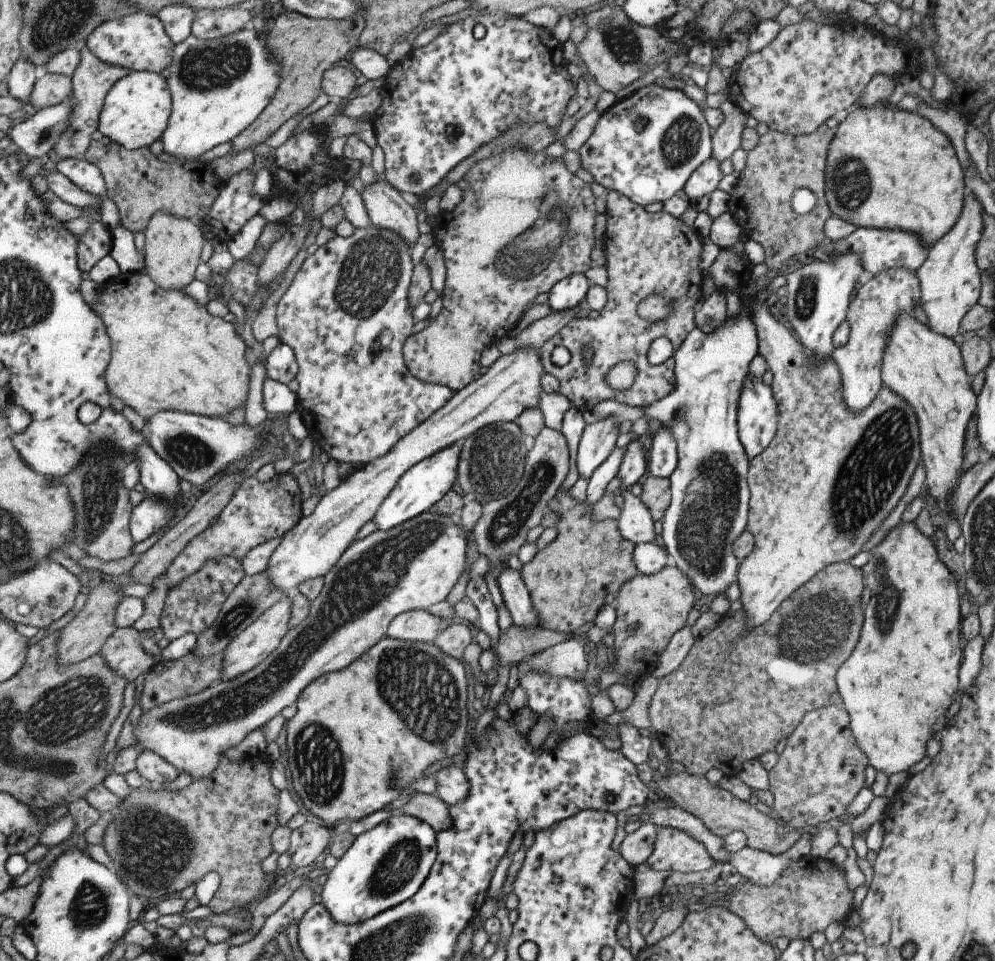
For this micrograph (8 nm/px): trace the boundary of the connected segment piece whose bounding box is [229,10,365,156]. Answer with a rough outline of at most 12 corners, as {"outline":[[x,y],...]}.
{"outline":[[363,15],[275,16],[267,49],[278,90],[229,156],[272,136],[322,91],[354,46]]}

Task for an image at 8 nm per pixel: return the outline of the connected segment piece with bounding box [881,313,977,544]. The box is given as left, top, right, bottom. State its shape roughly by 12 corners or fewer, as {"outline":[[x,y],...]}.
{"outline":[[901,313],[883,385],[916,413],[924,484],[944,508],[977,395],[959,339]]}

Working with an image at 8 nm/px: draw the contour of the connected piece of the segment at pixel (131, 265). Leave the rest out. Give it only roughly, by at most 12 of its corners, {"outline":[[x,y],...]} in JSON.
{"outline":[[131,230],[112,232],[109,255],[125,275],[147,273]]}

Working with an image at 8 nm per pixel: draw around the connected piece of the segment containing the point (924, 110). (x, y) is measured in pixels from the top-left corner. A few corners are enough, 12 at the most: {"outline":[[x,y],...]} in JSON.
{"outline":[[920,102],[915,112],[930,120],[953,142],[965,170],[966,122],[958,110],[931,108]]}

